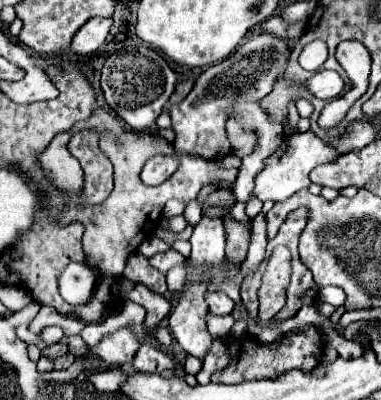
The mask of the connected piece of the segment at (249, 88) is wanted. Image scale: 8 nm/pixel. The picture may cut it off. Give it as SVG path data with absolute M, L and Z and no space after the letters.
M254 33L250 41L240 45L222 63L208 67L196 79L192 91L182 103L166 107L166 111L172 117L172 129L176 133L176 139L174 139L176 155L152 157L142 169L142 181L146 185L164 183L178 169L180 155L194 155L194 157L212 159L212 161L218 161L230 155L232 149L226 135L226 119L232 107L238 103L258 101L266 97L274 89L278 77L286 71L288 57L290 57L290 47L286 39L280 39L270 33Z

